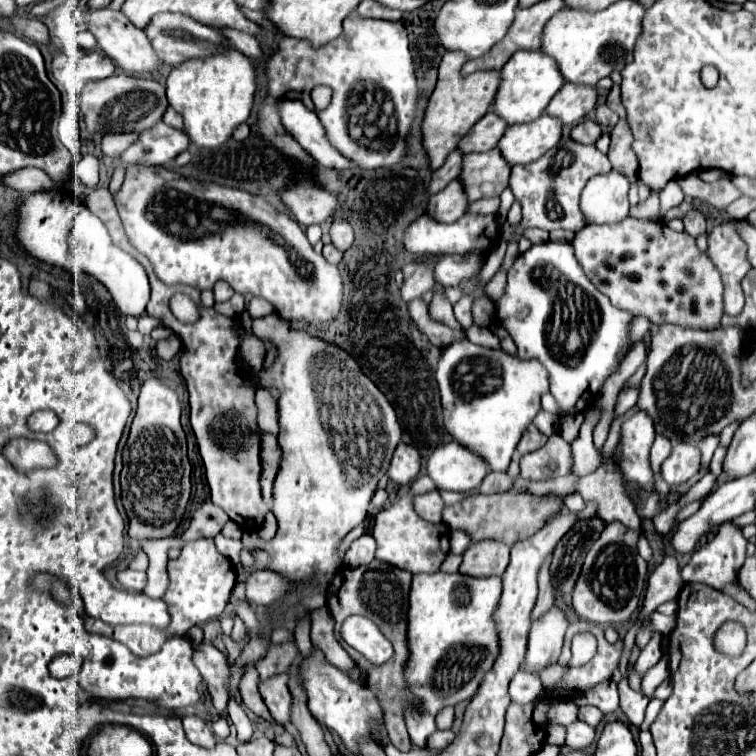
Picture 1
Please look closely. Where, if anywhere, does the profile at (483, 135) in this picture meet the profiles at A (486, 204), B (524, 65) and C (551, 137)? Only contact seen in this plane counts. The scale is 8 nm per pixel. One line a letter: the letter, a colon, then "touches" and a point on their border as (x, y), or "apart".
A: apart
B: touches (500, 116)
C: touches (502, 135)

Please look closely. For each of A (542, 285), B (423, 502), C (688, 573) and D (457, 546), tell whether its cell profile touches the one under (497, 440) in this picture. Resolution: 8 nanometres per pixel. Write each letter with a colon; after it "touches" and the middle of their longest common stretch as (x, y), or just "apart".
A: touches (542, 366)
B: apart
C: apart
D: apart

